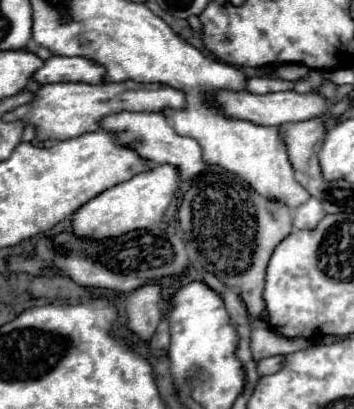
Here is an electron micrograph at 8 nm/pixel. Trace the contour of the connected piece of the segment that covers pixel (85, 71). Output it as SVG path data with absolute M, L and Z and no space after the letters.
M52 55L44 65L32 75L38 85L46 83L92 83L98 85L104 79L104 69L86 61L84 57L62 57Z

